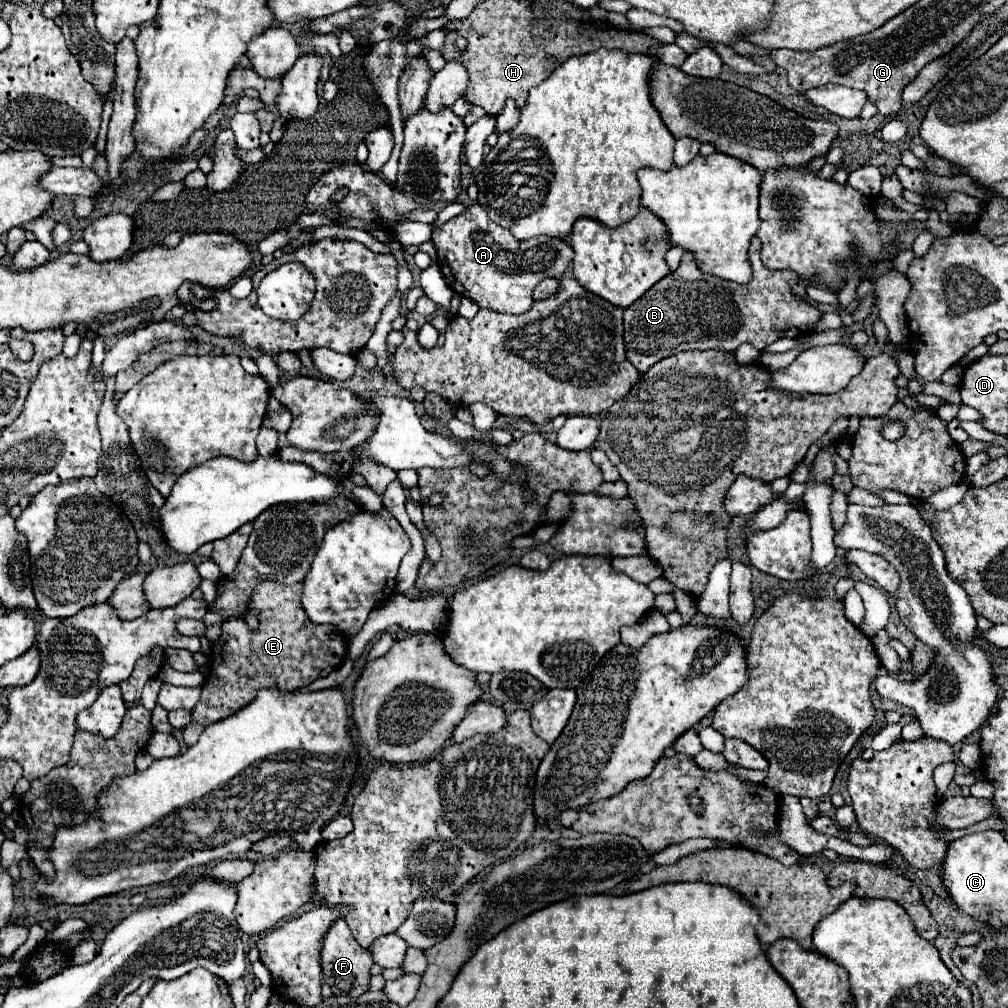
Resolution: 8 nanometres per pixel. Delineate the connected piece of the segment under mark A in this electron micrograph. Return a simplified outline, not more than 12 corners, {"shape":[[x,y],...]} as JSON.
{"shape":[[480,205],[432,233],[450,289],[520,315],[574,249],[518,241]]}

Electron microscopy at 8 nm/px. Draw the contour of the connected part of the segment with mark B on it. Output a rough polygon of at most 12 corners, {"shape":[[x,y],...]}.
{"shape":[[694,253],[624,309],[638,373],[686,349],[762,351],[822,313],[766,269],[746,285]]}

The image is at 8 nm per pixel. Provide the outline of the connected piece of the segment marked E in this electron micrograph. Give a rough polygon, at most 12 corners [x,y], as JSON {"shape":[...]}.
{"shape":[[260,581],[222,623],[192,747],[260,689],[290,693],[344,663],[346,635],[308,621],[296,585]]}

